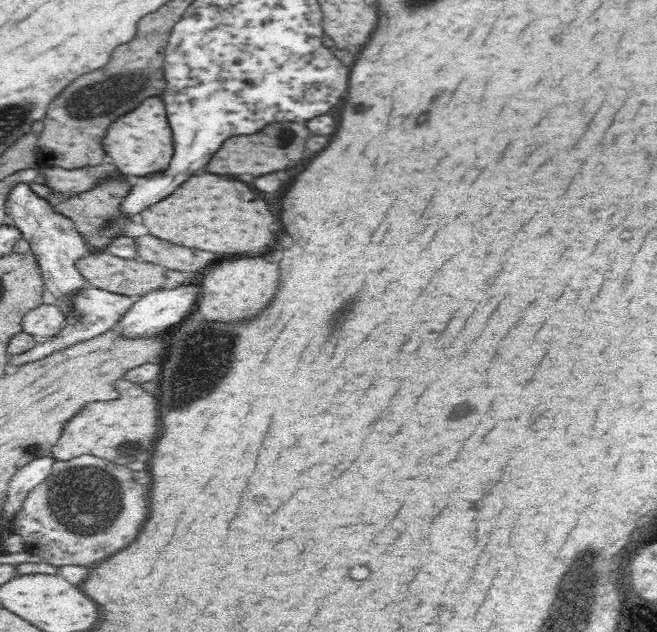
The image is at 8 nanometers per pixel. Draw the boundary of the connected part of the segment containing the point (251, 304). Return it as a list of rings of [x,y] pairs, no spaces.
[[[244,258],[234,262],[224,262],[216,270],[208,270],[204,282],[201,284],[202,294],[198,298],[195,314],[206,322],[220,324],[236,324],[236,322],[250,322],[254,320],[274,298],[278,290],[278,266],[272,262],[264,262],[262,258]]]

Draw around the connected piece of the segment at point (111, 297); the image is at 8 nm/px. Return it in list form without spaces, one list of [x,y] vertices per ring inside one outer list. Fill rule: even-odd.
[[[88,286],[86,289],[82,289],[76,296],[74,296],[74,309],[76,309],[76,316],[74,319],[66,320],[62,330],[58,332],[54,337],[47,338],[42,341],[37,341],[35,347],[28,349],[24,353],[11,356],[12,369],[16,366],[41,359],[43,356],[49,355],[51,352],[57,351],[67,347],[68,345],[88,340],[93,336],[98,336],[107,330],[115,328],[121,316],[130,307],[131,302],[134,299],[125,297],[115,292],[108,292],[100,288]]]

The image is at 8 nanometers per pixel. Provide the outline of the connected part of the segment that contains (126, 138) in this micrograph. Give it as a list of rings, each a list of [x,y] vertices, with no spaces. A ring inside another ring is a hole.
[[[158,98],[146,100],[138,110],[130,112],[118,126],[106,136],[104,140],[106,155],[114,158],[114,164],[120,168],[122,175],[148,176],[154,172],[164,172],[172,160],[172,142],[170,142],[170,128],[166,122],[164,104]]]

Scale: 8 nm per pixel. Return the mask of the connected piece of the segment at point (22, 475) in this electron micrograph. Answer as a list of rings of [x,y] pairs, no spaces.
[[[49,453],[32,459],[24,466],[17,468],[7,486],[7,496],[4,504],[5,516],[8,516],[9,519],[12,518],[14,512],[21,507],[21,502],[28,495],[28,492],[52,472],[54,463],[55,458]]]

